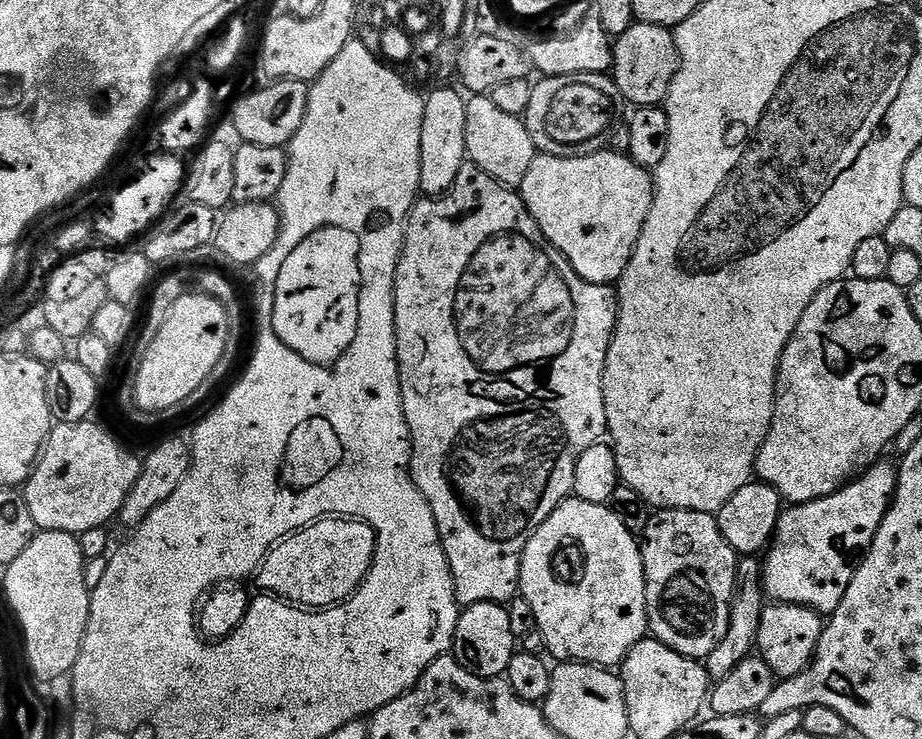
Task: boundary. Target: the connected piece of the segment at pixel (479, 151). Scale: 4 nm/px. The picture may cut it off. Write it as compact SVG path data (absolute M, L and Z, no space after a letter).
M476 94L468 100L466 150L471 163L477 164L499 184L505 184L513 190L519 189L522 178L526 178L526 170L530 170L530 162L534 162L538 155L523 119L506 114L500 107L494 106L492 97L488 94Z

